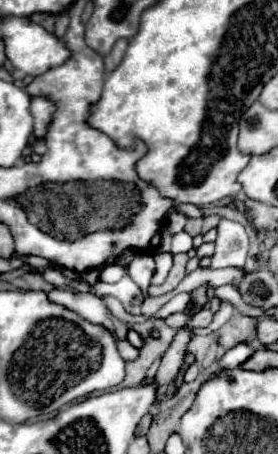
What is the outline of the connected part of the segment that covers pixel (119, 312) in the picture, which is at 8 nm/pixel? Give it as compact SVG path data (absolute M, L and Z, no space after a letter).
M103 296L101 300L103 300L105 306L109 308L109 312L111 312L115 318L123 320L123 322L141 322L141 320L147 318L147 316L133 316L133 314L129 314L129 312L125 312L125 308L121 306L121 302L115 300L115 298L111 298L111 296Z

